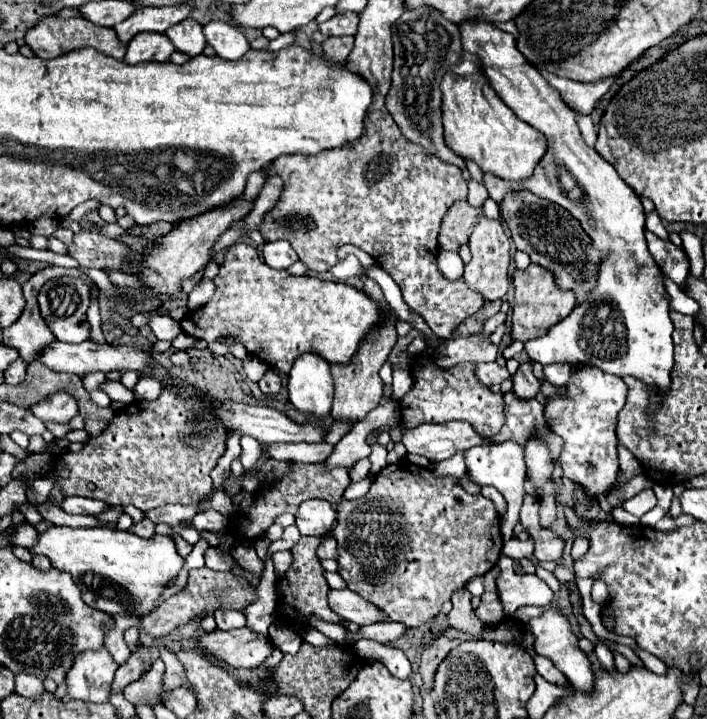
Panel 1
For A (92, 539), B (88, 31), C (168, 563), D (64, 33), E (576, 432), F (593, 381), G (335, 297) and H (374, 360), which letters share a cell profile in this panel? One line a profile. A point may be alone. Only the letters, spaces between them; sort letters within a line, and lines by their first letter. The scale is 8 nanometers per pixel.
A C
B D
E F
G
H

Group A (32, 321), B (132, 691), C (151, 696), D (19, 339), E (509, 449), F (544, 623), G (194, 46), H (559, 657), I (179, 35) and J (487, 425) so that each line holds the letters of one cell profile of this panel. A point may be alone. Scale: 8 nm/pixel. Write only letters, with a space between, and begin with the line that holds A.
A D
B C
E
F H
G I
J

